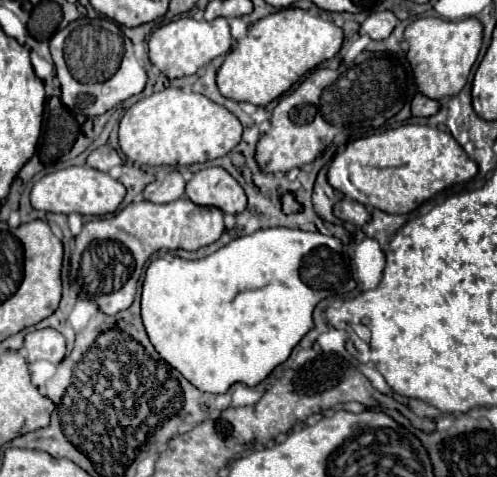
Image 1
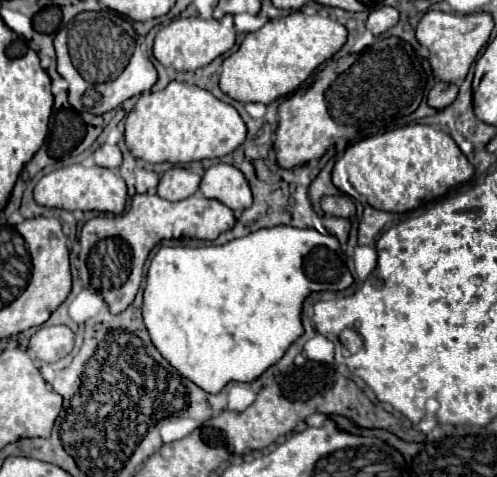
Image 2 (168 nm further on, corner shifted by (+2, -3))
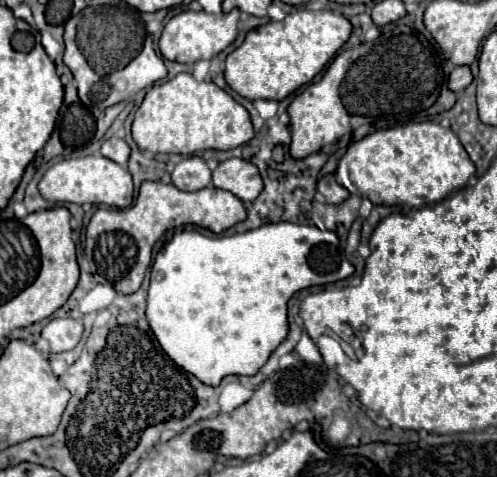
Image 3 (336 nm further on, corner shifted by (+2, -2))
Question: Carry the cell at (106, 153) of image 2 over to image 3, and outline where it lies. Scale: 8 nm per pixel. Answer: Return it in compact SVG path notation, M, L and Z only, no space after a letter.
M111 137L111 139L107 139L101 145L101 155L125 167L127 165L127 159L129 159L129 147L127 147L127 143L123 139Z

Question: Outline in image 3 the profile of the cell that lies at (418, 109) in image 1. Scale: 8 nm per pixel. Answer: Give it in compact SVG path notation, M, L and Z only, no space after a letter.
M455 67L449 75L449 91L461 93L469 83L471 83L471 71L469 67Z

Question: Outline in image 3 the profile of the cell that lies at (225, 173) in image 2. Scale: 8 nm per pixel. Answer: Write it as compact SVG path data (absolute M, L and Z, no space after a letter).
M227 159L213 171L213 185L217 189L231 191L243 203L255 201L263 189L257 167L245 159Z

